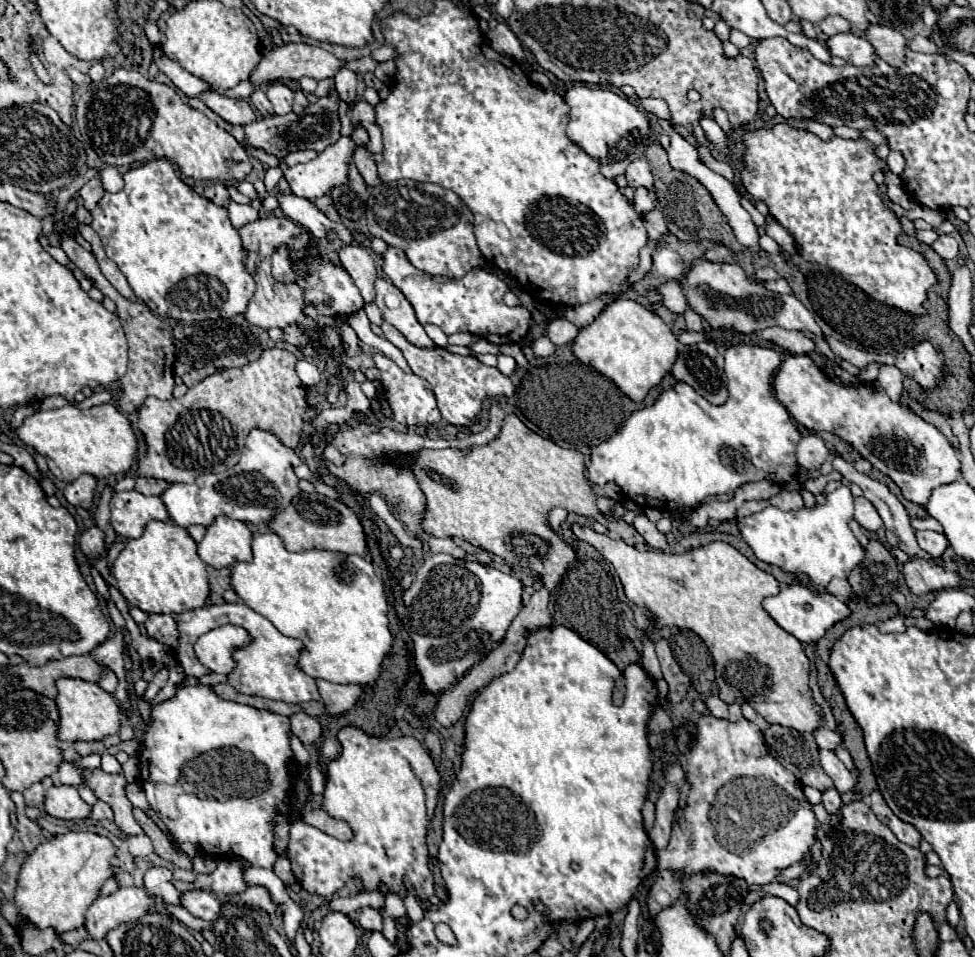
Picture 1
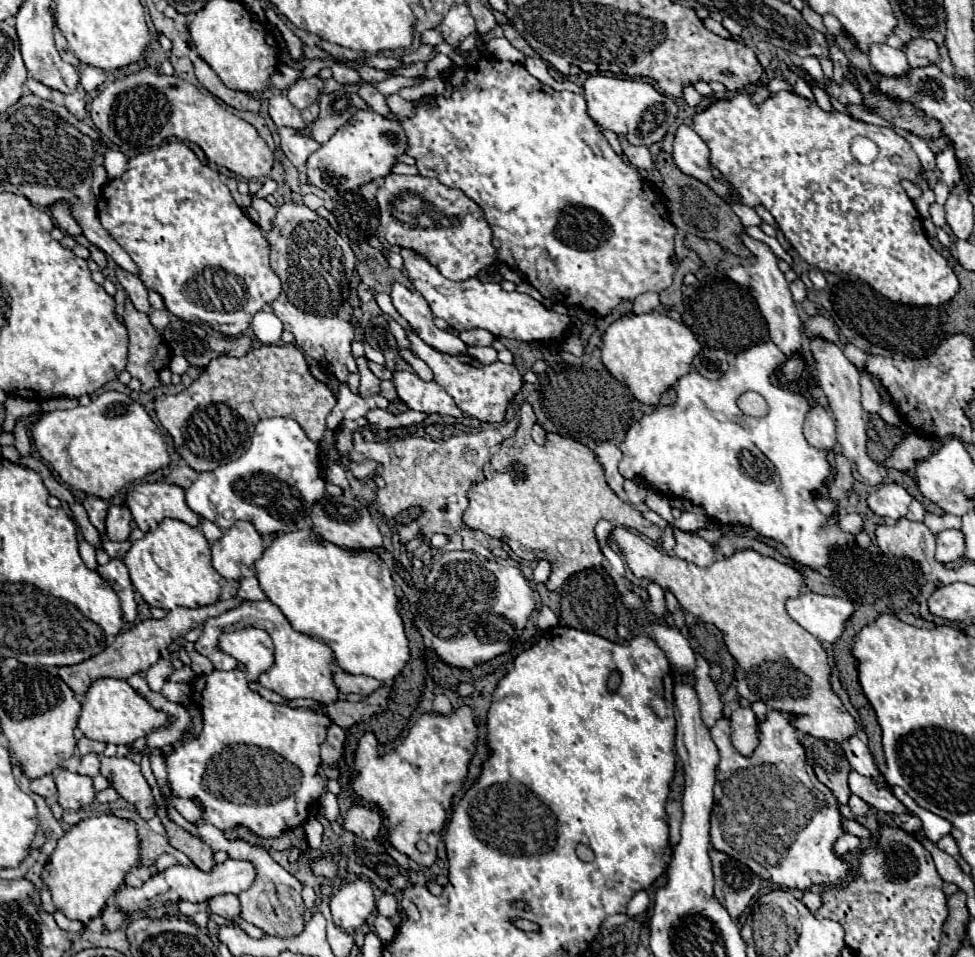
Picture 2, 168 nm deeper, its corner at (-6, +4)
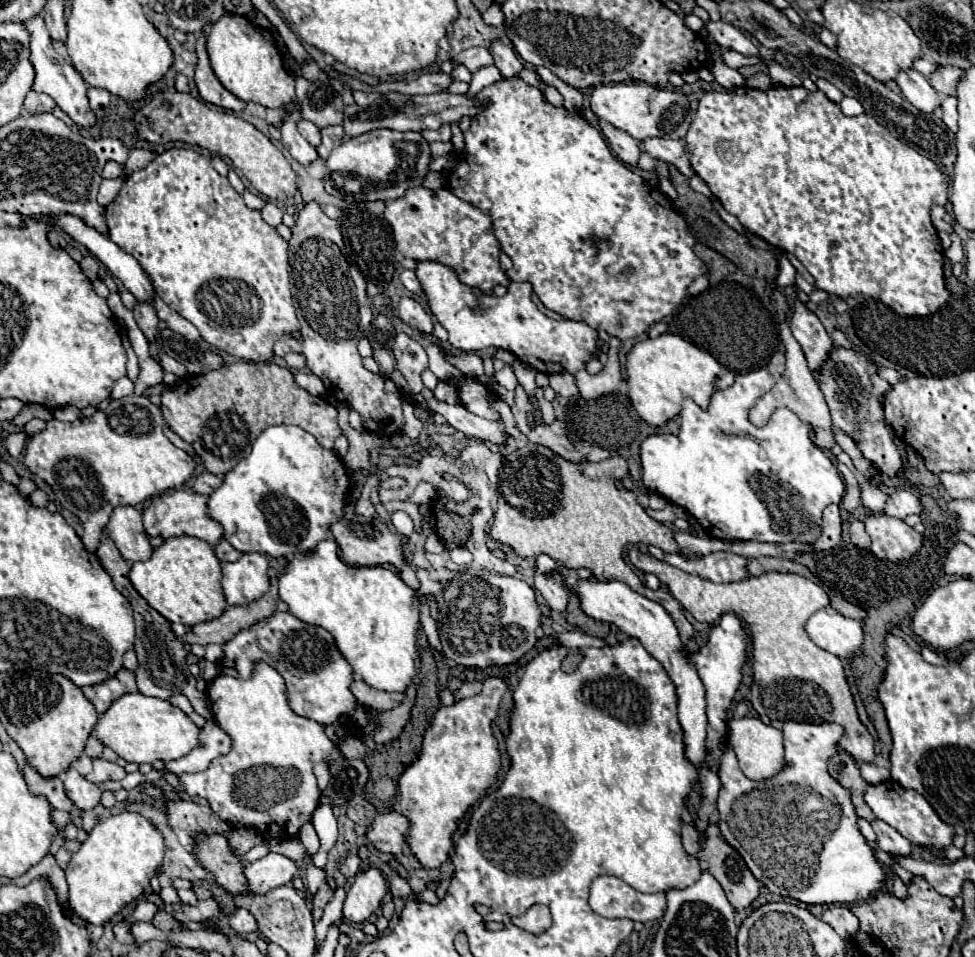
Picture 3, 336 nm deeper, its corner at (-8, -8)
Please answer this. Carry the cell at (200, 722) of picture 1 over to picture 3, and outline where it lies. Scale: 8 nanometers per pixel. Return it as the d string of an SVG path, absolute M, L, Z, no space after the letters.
M255 661L253 675L247 681L219 675L207 685L207 697L215 723L231 737L231 751L213 759L213 763L201 773L181 773L179 781L185 793L191 797L203 797L209 801L215 815L231 827L251 827L265 839L291 839L297 837L301 827L311 821L315 807L319 805L317 781L313 775L313 763L327 761L339 755L337 747L327 739L323 727L311 719L295 715L285 699L283 677L265 661Z

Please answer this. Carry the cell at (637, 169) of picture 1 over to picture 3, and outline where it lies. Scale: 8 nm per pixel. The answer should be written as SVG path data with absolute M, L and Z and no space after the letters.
M599 121L599 123L601 123L601 131L605 133L605 137L607 137L611 149L615 151L615 155L617 155L623 163L627 163L627 165L631 165L631 167L637 167L639 155L641 155L639 143L637 143L631 135L627 135L627 133L623 133L623 131L619 131L619 129L611 129L611 125L607 125L605 121Z

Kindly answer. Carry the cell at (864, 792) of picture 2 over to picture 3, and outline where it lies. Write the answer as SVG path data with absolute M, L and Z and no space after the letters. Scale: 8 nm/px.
M889 779L889 781L879 783L879 785L867 785L863 797L865 797L865 803L871 807L871 811L875 813L877 819L881 819L887 825L891 825L893 829L897 829L911 843L915 843L919 847L933 845L933 847L939 847L939 849L945 849L945 847L951 845L955 827L939 821L937 813L931 809L931 805L927 805L927 801L921 793L915 793L913 789L907 791L899 783Z

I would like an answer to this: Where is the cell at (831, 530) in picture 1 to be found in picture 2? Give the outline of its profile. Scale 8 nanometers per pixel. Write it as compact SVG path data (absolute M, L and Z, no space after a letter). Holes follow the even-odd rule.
M767 341L767 343L759 343L759 345L751 347L751 349L747 349L747 351L743 351L743 353L739 353L739 355L735 355L735 357L731 359L731 363L729 363L729 369L725 371L725 377L719 377L717 381L709 381L707 377L701 377L697 371L693 371L693 373L681 377L679 383L677 383L677 401L675 401L675 405L657 407L653 413L643 415L643 419L637 421L637 423L633 423L631 429L627 431L627 437L625 437L623 445L621 445L621 447L623 447L623 459L621 459L621 463L619 463L619 471L621 471L621 475L623 475L625 479L633 479L635 475L645 477L647 483L649 483L655 491L659 491L659 493L663 493L663 495L667 495L667 497L683 497L683 499L689 499L693 505L701 505L701 507L707 511L707 517L713 519L713 521L723 523L723 525L745 525L745 527L753 529L753 531L759 533L759 535L771 537L771 539L783 543L783 545L789 549L789 555L791 555L795 561L799 561L801 565L807 565L807 567L811 567L811 569L817 569L817 567L827 567L831 547L835 547L835 545L853 545L853 543L855 543L855 537L853 537L851 533L839 531L839 529L835 527L835 523L831 521L831 517L825 517L825 515L813 505L811 499L807 499L805 505L803 505L801 493L785 493L785 489L781 489L781 477L777 477L777 469L773 469L773 463L771 463L765 455L761 455L761 451L757 449L757 445L753 445L753 429L749 429L749 425L769 425L769 417L789 417L789 413L797 413L797 421L805 421L805 413L809 411L809 401L807 401L807 397L805 397L803 393L799 393L799 391L795 391L795 389L791 389L791 387L779 383L779 379L775 377L775 371L777 371L785 361L787 361L785 353L781 353L781 349L777 349L777 345L773 345L771 341ZM745 391L761 391L761 395L763 395L765 401L769 403L769 415L765 415L765 421L753 421L753 417L747 417L747 415L741 413L741 409L737 407L737 399L739 399L739 395L745 393ZM747 445L749 445L749 447L747 447ZM725 465L737 465L737 475L733 473L733 471L735 471L733 467L731 467L731 469L729 469L729 467L725 469ZM721 469L725 469L725 471L721 473ZM721 481L723 481L725 485L723 485ZM767 483L769 483L769 485L767 485ZM723 503L725 503L725 505L723 505Z

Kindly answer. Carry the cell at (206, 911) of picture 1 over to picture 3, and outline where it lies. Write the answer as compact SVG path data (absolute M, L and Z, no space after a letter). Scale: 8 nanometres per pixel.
M237 909L233 915L229 915L229 925L237 935L245 935L245 933L257 931L255 917L251 917L251 913L247 909Z

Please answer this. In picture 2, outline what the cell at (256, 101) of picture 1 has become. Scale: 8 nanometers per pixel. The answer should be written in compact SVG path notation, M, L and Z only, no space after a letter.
M275 95L273 99L269 99L269 115L277 127L293 127L293 129L305 127L301 111L285 95Z

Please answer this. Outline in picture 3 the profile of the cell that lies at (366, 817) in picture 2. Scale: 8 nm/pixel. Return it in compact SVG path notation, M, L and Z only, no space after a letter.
M379 813L365 831L365 839L381 853L399 855L405 851L405 837L409 831L409 821L395 813Z

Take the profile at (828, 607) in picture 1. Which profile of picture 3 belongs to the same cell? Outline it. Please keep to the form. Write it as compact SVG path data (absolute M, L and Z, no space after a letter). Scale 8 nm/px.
M823 607L807 619L805 631L817 647L841 659L851 659L859 653L863 641L861 625L863 623L857 619L839 615L833 607Z

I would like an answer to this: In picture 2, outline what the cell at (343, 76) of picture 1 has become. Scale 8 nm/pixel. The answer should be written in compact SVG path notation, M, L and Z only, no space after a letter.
M357 111L347 125L337 129L337 133L307 159L307 179L323 191L357 189L369 181L387 177L397 159L405 155L405 149L405 131L397 119L389 119L373 111Z

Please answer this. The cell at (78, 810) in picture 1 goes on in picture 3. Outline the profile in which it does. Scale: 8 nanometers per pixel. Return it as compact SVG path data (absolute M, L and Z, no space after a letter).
M69 769L65 773L65 793L81 811L89 811L101 801L101 789L95 783L81 777L75 769Z

